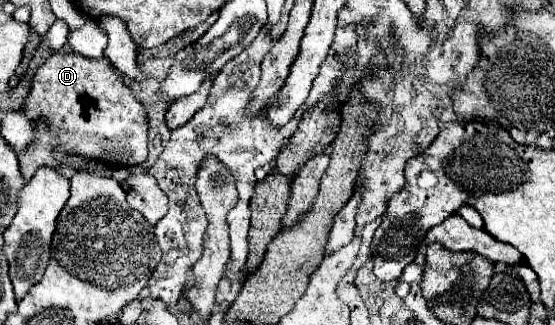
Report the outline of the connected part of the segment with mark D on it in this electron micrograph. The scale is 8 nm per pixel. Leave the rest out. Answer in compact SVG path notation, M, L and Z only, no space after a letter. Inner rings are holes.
M54 53L36 71L24 113L28 119L44 119L58 133L54 155L80 153L116 165L138 165L146 161L148 117L106 57L86 59L80 55Z

